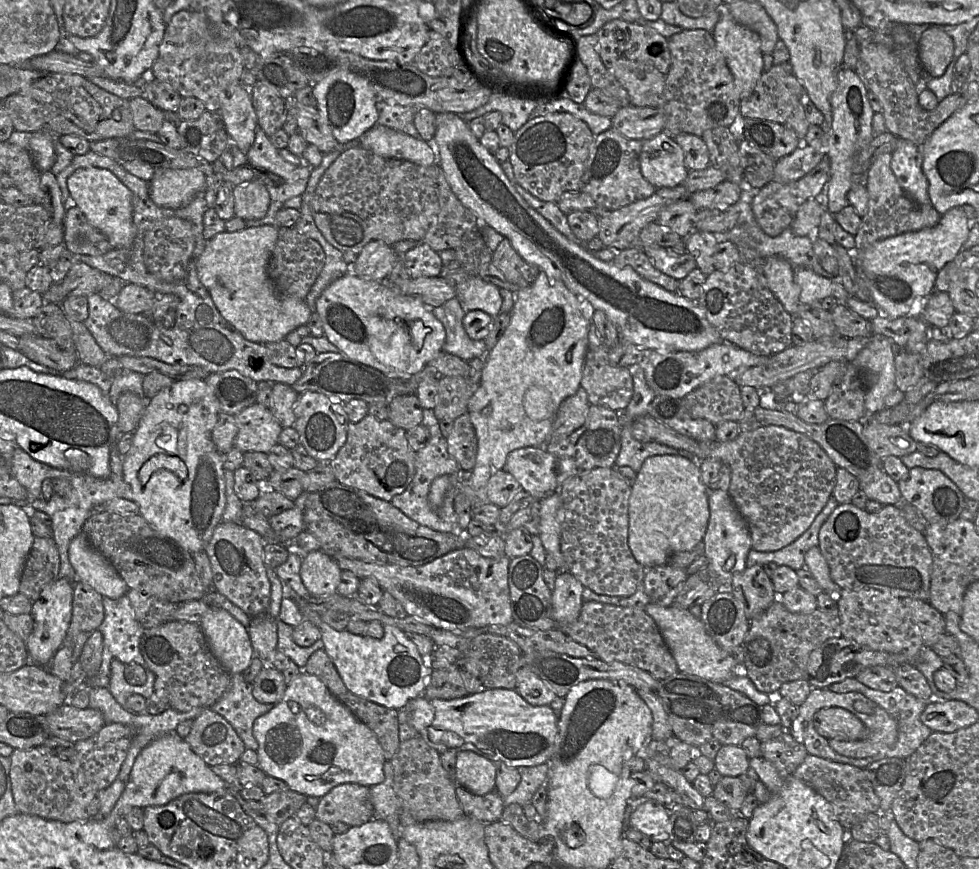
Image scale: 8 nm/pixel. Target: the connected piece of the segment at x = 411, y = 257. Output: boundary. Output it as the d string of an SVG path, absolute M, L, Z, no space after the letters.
M420 242L405 252L402 257L411 279L440 276L442 260L428 245Z

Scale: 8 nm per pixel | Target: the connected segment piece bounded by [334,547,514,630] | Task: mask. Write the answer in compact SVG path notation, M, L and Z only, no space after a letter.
M462 547L421 566L376 564L351 558L334 558L341 570L349 570L359 579L372 578L404 607L407 615L433 628L482 628L507 625L514 621L508 585L510 558L483 557Z

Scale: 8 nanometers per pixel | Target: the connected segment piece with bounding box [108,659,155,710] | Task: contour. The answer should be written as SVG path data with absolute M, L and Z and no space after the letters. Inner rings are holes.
M114 659L111 662L108 690L124 709L129 710L127 699L130 695L139 694L145 698L149 698L155 692L155 674L149 669L149 667L144 667L146 671L145 683L143 685L132 685L126 681L124 669L125 664L119 660Z

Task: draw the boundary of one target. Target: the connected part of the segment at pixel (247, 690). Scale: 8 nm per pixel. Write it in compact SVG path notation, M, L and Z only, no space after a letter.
M236 673L231 675L224 695L209 708L232 725L246 749L256 751L258 742L253 735L253 723L258 717L269 712L275 704L258 702L252 694L252 684L245 681L242 673Z

